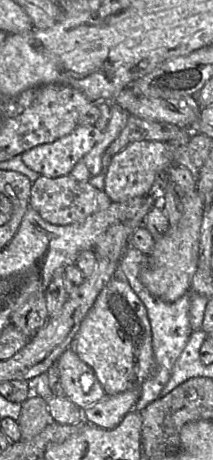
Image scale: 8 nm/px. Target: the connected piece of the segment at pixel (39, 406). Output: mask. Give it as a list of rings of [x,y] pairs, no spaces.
[[[29,397],[21,403],[22,409],[18,425],[23,438],[34,438],[46,426],[54,423],[47,402],[41,397]]]

